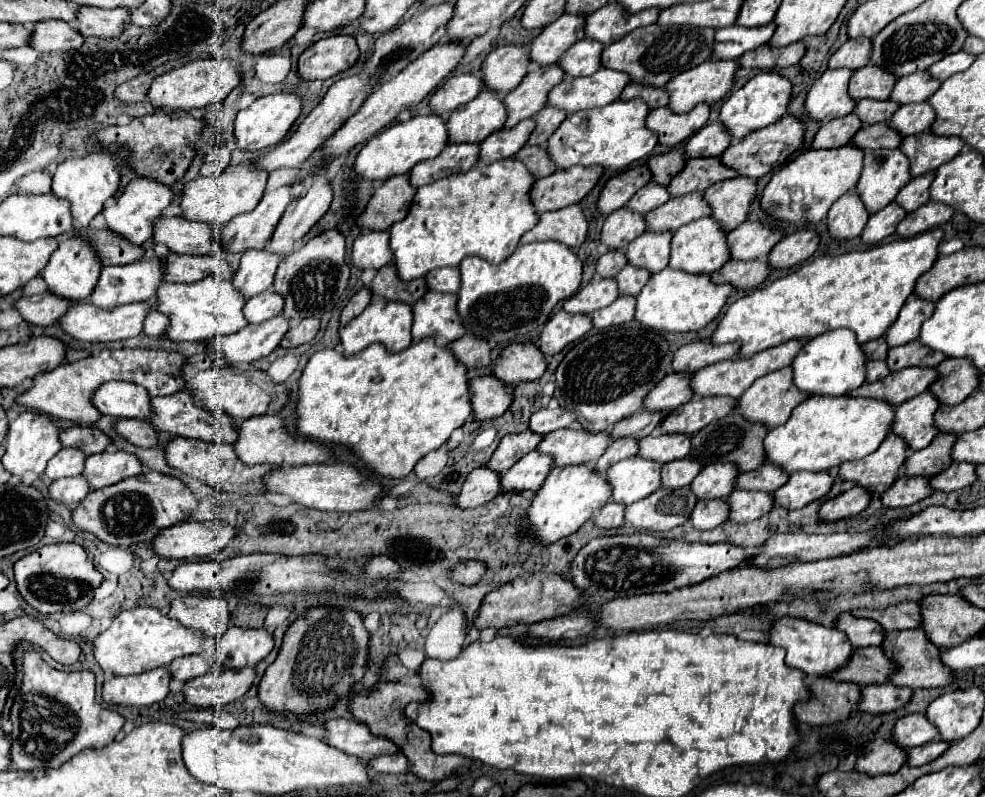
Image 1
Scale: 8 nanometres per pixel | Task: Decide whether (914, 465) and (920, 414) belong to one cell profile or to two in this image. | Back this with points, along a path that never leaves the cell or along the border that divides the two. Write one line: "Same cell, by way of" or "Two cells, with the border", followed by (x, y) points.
Two cells, with the border (909, 452), (924, 449), (929, 443), (931, 443), (931, 441), (938, 434)

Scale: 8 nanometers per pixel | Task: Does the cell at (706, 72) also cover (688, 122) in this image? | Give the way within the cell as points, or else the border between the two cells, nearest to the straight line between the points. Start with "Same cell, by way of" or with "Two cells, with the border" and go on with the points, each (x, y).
Two cells, with the border (666, 106), (675, 115), (691, 112), (691, 109), (700, 104), (709, 104), (710, 106)

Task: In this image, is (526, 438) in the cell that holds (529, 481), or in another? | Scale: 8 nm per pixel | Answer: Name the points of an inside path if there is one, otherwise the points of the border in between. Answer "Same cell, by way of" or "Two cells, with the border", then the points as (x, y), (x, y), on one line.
Two cells, with the border (501, 475), (505, 473), (505, 471), (508, 471), (513, 465), (515, 465), (517, 461), (520, 461), (525, 455), (527, 455), (527, 453), (536, 450)

